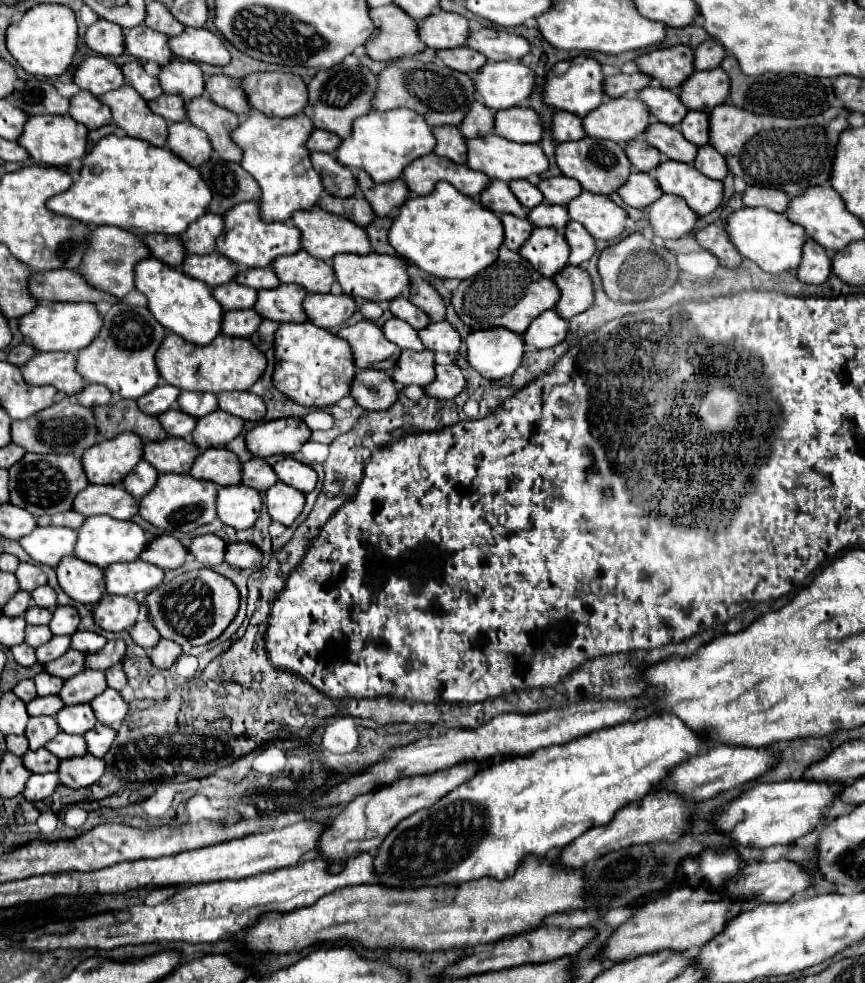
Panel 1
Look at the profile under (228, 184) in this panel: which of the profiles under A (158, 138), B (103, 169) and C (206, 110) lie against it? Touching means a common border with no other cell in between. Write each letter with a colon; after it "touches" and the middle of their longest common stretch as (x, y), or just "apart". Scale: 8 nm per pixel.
A: apart
B: touches (207, 187)
C: touches (225, 160)

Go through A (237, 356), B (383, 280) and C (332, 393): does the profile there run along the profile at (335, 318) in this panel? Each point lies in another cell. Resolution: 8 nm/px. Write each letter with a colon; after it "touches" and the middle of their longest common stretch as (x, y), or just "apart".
A: apart
B: touches (348, 294)
C: touches (321, 327)

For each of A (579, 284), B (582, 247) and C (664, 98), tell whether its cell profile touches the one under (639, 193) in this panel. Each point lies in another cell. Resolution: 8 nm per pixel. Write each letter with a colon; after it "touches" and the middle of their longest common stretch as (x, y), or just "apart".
A: apart
B: apart
C: apart

